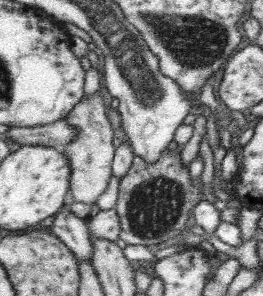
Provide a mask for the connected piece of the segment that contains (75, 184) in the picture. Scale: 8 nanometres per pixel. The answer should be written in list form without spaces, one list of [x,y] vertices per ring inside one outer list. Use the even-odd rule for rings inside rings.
[[[96,94],[89,98],[82,98],[66,118],[68,123],[79,129],[77,138],[74,138],[63,150],[65,155],[69,156],[69,162],[72,163],[73,168],[70,198],[78,203],[96,203],[98,197],[110,185],[112,161],[114,161],[117,150],[114,145],[116,133],[106,115],[106,105],[104,105],[102,95]]]

